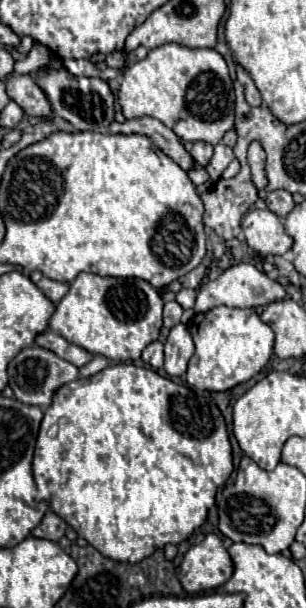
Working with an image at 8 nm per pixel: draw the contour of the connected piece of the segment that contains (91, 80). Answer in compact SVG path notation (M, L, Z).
M40 67L36 71L36 83L46 93L54 115L70 121L78 131L106 133L108 125L114 121L114 95L108 83L98 77L74 77L66 69Z

